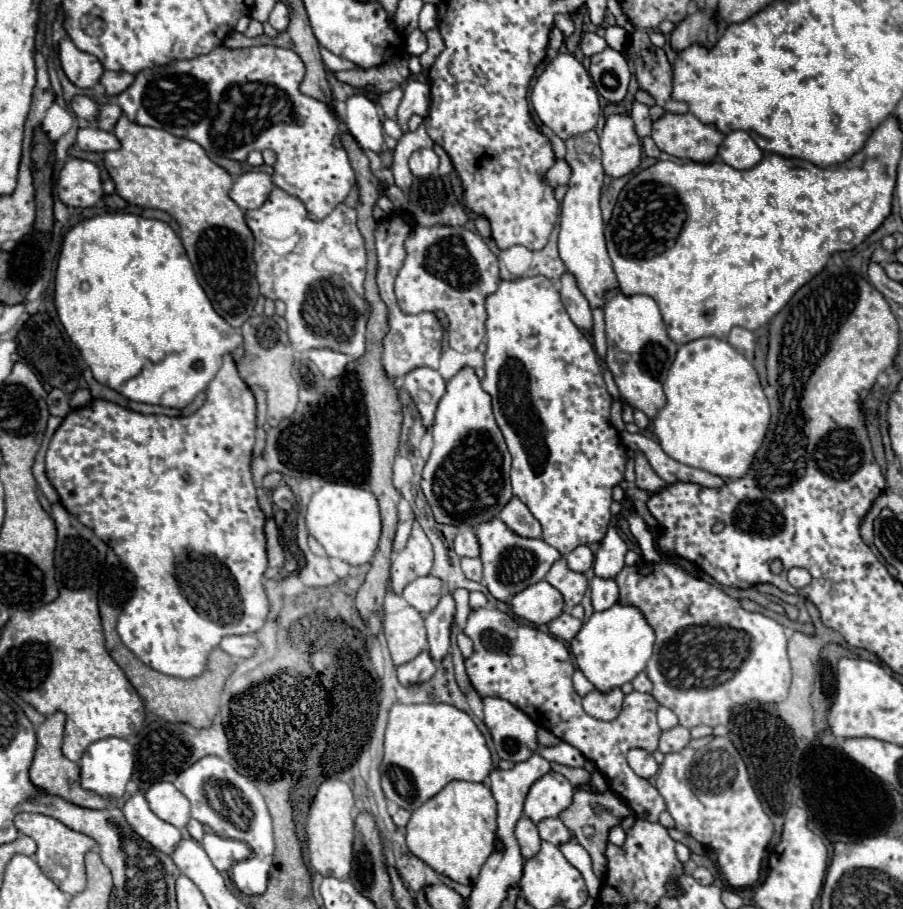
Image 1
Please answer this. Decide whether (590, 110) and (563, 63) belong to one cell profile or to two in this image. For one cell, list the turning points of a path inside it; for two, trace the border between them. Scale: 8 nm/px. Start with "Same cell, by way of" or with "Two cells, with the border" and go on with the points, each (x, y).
Same cell, by way of (577, 102)

